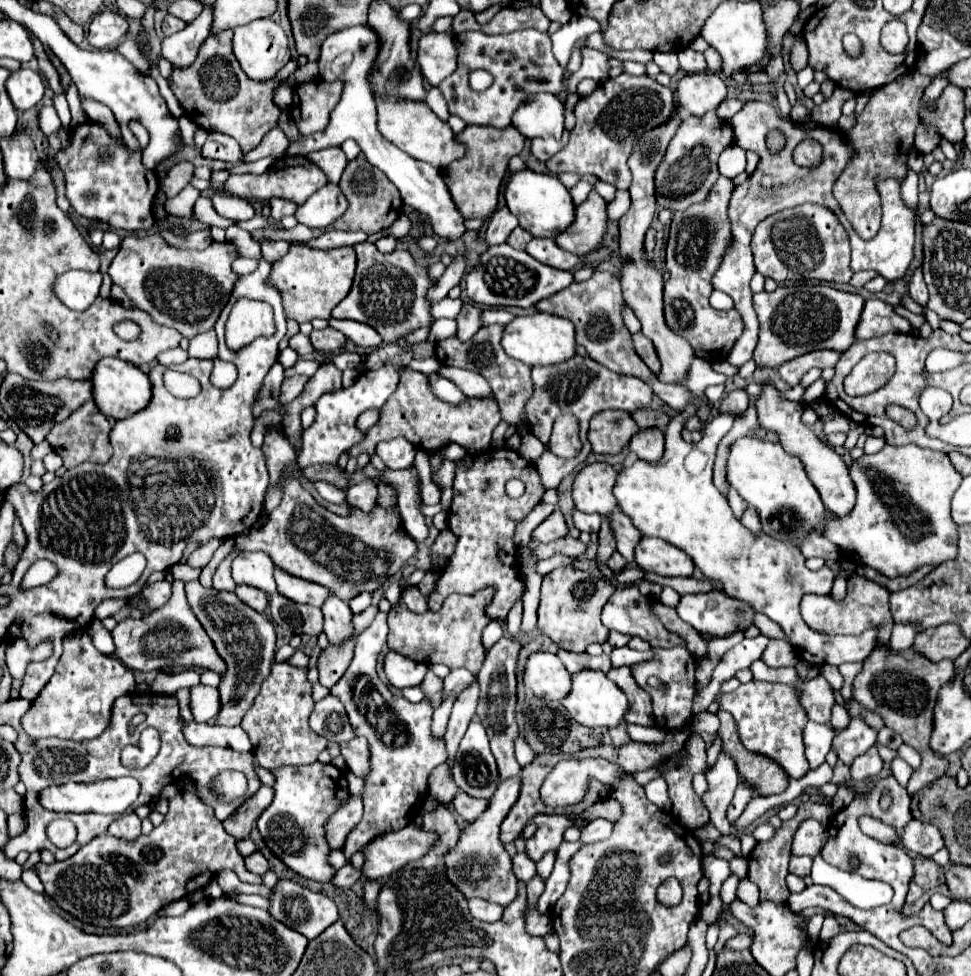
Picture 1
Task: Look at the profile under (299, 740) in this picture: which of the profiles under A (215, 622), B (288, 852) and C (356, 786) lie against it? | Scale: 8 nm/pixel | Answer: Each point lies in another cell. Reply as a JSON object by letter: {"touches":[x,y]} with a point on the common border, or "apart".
{"A":{"touches":[259,693]},"B":{"touches":[294,765]},"C":"apart"}

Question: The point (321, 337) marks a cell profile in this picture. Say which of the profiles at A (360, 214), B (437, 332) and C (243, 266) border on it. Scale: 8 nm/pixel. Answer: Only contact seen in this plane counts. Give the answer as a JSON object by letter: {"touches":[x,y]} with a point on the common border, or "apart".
{"A":"apart","B":"apart","C":"apart"}

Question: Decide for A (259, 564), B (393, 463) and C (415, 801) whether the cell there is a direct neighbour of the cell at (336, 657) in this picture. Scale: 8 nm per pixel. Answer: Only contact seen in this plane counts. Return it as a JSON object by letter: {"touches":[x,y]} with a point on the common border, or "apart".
{"A":"apart","B":"apart","C":{"touches":[348,667]}}

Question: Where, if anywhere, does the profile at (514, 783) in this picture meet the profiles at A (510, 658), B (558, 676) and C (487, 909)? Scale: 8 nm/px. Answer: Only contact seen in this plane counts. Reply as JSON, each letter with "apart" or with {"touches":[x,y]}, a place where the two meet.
{"A":{"touches":[510,776]},"B":"apart","C":{"touches":[488,900]}}

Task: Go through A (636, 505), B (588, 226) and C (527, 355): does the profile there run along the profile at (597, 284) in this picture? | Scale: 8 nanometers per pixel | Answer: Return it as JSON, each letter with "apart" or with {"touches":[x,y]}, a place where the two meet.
{"A":{"touches":[689,400]},"B":"apart","C":{"touches":[563,317]}}

